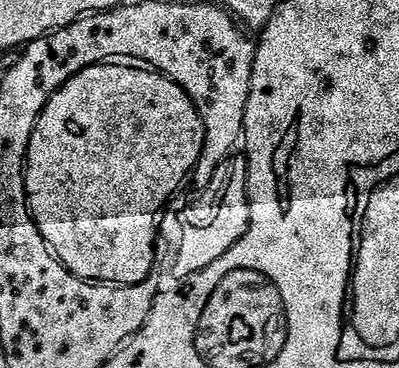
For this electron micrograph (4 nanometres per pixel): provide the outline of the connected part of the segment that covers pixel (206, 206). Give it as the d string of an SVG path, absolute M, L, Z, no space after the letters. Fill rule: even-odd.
M233 155L225 159L214 171L210 183L204 189L199 190L197 199L193 205L184 209L180 217L180 250L176 253L176 262L172 265L172 273L176 279L183 279L210 267L214 259L222 259L242 235L246 235L250 223L250 207L248 206L248 158L244 155Z

